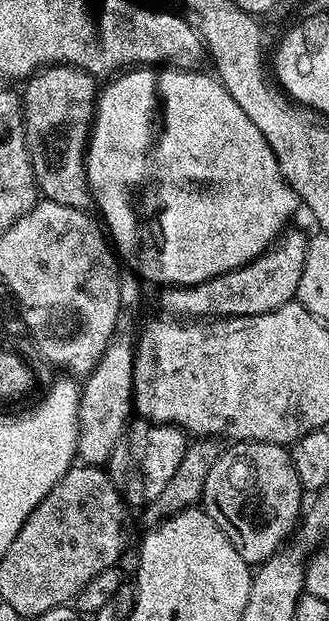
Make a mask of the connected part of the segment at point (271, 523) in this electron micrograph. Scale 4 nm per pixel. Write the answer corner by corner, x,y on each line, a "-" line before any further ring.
237,441
229,444
218,463
210,467
202,508
226,531
226,539
234,543
234,551
242,555
248,566
256,567
271,559
293,536
302,517
300,500
305,497
291,452
285,446

